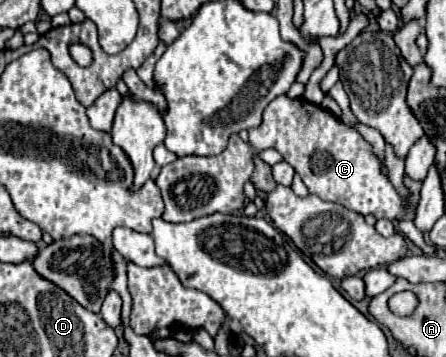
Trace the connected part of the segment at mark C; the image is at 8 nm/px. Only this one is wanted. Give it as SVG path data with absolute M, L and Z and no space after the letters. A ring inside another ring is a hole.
M285 95L273 99L263 111L261 125L249 129L249 143L255 151L263 151L267 147L277 149L283 159L299 173L309 193L321 197L323 201L339 203L345 209L357 211L361 215L371 213L377 219L385 217L389 221L399 221L415 217L421 183L409 181L405 177L405 185L413 195L411 205L405 207L405 199L401 199L391 181L381 175L381 165L371 153L367 141L355 129L345 127L329 111L307 103L305 99L289 99Z

